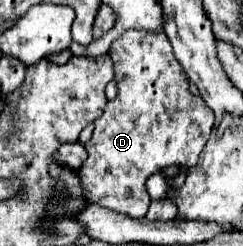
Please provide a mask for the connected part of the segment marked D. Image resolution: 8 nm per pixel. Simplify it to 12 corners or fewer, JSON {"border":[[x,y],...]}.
{"border":[[165,35],[111,45],[119,93],[79,175],[145,217],[147,177],[193,167],[215,115]]}

